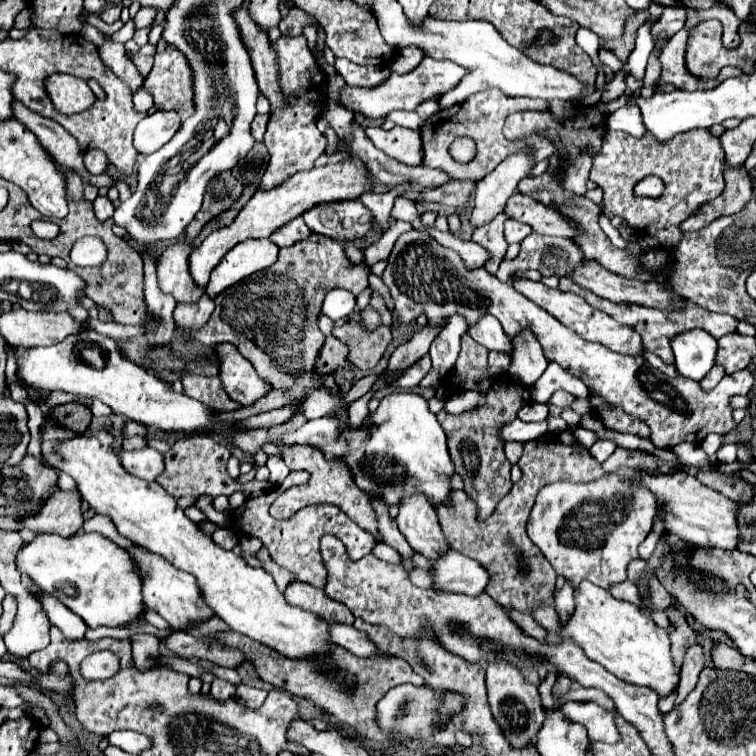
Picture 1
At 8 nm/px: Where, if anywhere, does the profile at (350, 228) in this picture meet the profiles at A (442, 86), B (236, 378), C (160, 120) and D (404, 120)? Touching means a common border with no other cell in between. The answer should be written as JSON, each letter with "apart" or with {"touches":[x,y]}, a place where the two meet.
{"A":"apart","B":"apart","C":"apart","D":"apart"}

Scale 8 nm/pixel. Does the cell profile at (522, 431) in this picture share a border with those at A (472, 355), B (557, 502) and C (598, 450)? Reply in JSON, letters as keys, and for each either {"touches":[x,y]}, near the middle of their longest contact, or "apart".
{"A":{"touches":[501,427]},"B":"apart","C":"apart"}

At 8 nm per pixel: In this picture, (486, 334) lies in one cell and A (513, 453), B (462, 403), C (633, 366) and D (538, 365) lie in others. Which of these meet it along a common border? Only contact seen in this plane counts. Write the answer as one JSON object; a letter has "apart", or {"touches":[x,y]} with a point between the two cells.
{"A":"apart","B":"apart","C":{"touches":[496,318]},"D":{"touches":[511,346]}}

